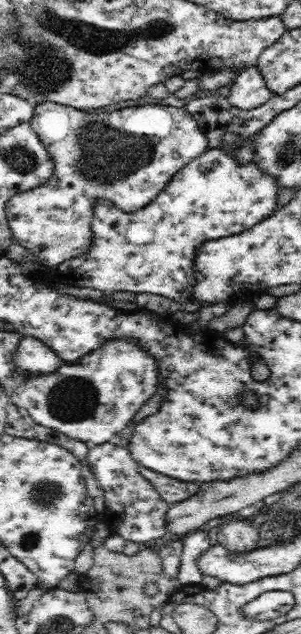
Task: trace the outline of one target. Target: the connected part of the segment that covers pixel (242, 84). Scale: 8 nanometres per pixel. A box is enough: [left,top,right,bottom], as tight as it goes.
[228,66,273,110]

